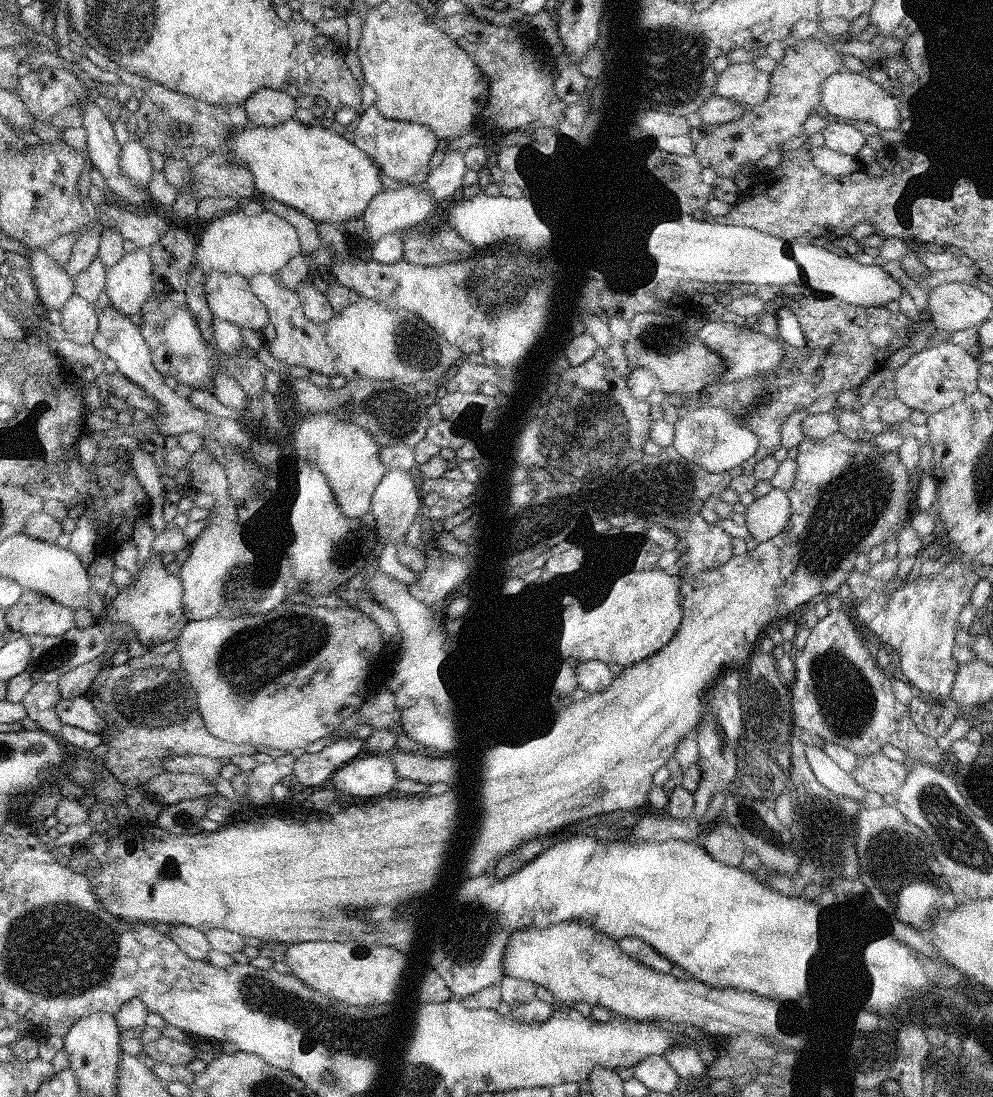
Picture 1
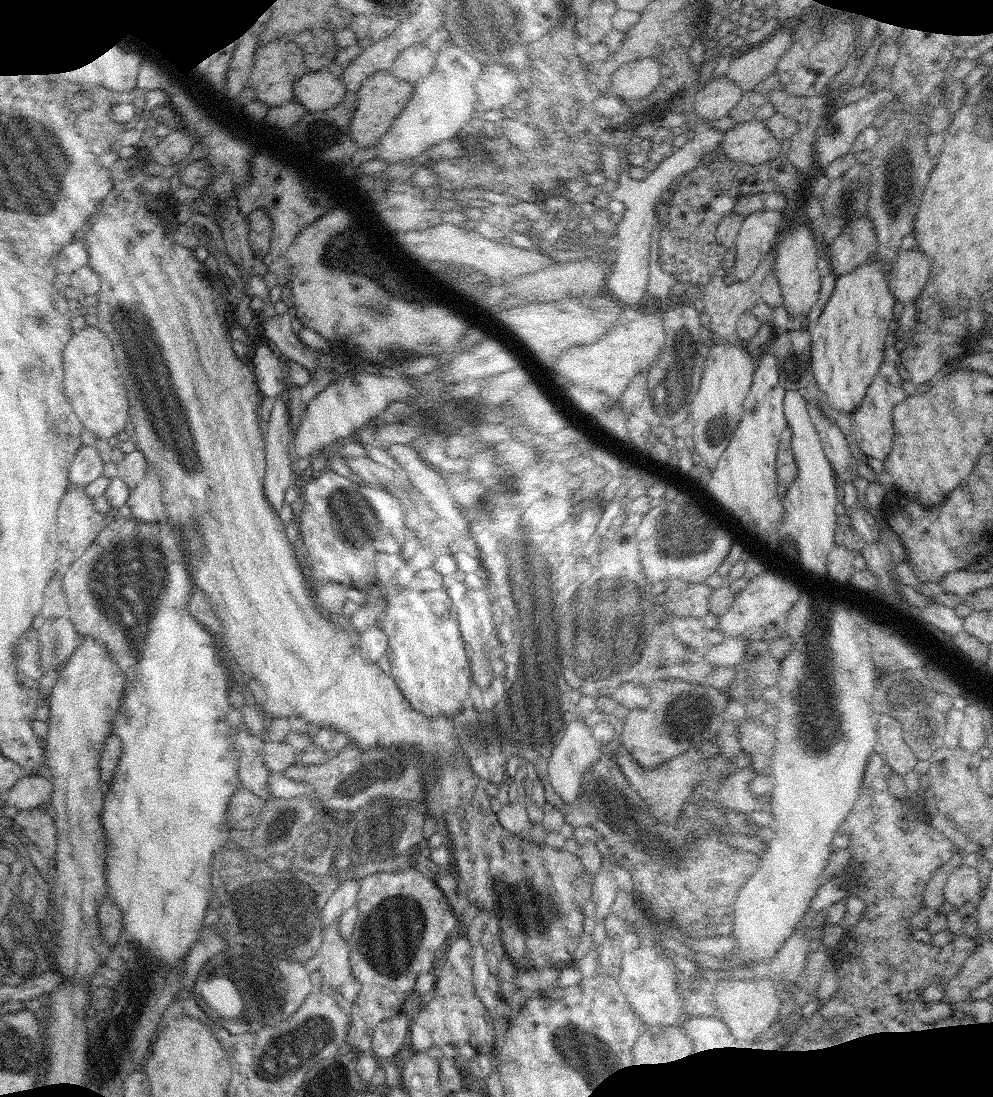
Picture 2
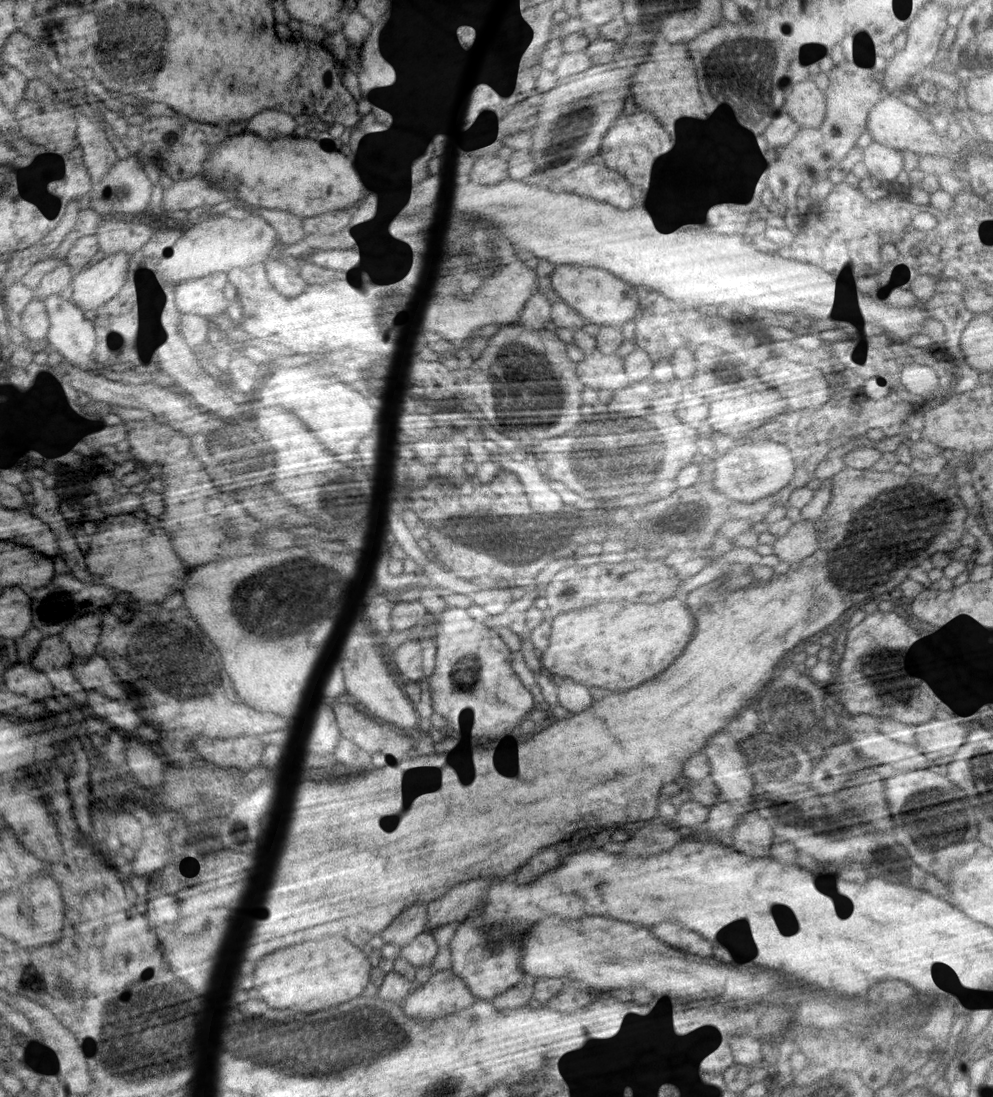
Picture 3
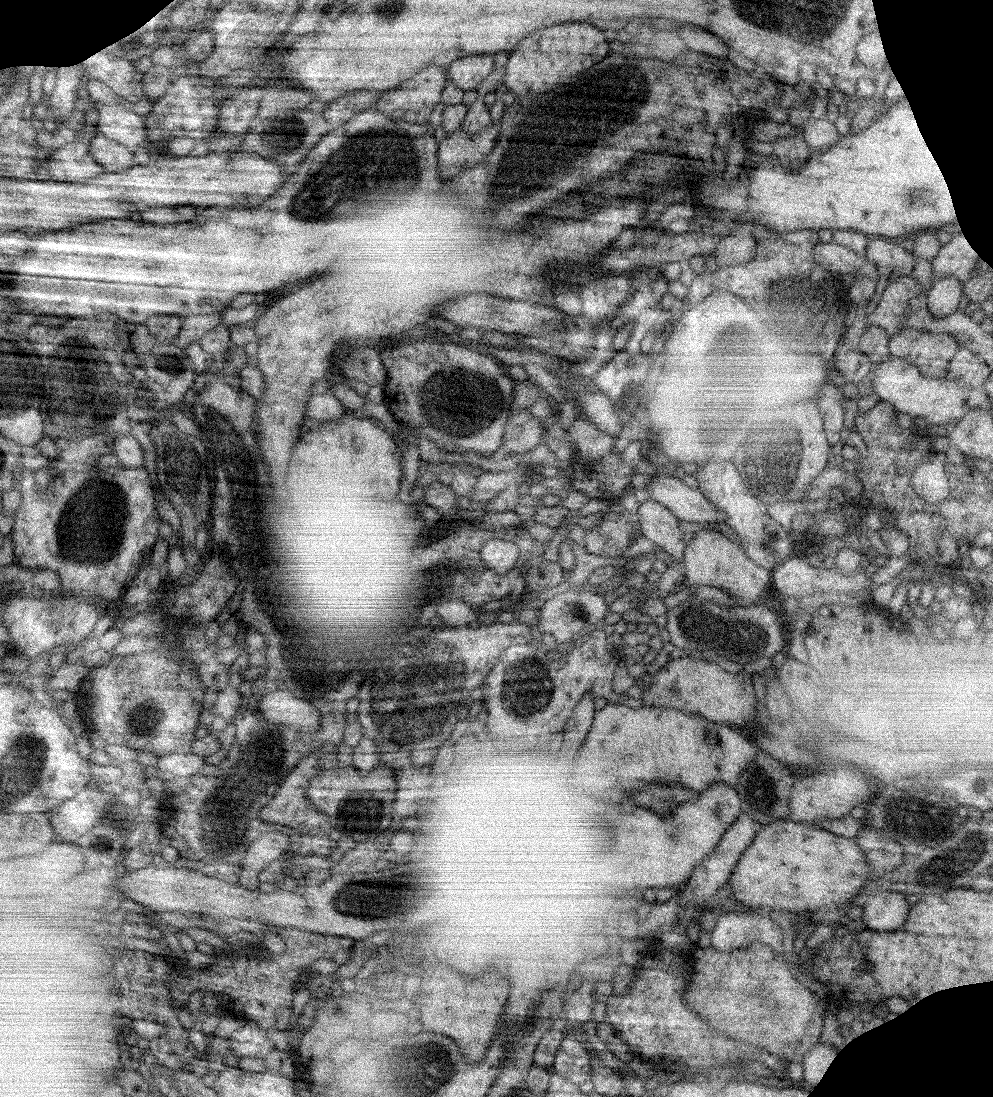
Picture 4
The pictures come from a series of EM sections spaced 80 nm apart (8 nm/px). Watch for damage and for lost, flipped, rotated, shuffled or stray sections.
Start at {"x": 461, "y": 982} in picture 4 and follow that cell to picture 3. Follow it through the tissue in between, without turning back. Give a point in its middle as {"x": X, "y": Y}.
{"x": 668, "y": 87}

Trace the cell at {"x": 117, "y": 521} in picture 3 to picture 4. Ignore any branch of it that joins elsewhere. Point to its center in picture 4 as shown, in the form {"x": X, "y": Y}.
{"x": 830, "y": 405}

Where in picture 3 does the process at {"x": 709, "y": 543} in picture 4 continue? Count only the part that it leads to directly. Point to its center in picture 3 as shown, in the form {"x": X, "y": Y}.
{"x": 338, "y": 410}

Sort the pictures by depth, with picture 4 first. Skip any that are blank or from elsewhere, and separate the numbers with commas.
4, 2, 1, 3

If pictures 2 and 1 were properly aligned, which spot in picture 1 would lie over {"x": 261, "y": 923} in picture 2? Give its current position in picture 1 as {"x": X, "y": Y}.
{"x": 836, "y": 851}

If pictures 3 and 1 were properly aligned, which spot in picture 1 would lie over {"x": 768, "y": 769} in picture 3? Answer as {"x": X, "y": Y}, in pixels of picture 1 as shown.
{"x": 747, "y": 775}

